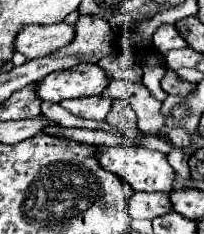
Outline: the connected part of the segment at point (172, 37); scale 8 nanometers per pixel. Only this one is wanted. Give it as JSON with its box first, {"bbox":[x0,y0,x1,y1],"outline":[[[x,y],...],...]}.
{"bbox":[153,24,187,54],"outline":[[[167,24],[167,26],[161,26],[155,36],[153,36],[153,46],[157,52],[165,54],[169,50],[175,50],[175,48],[185,48],[187,42],[179,36],[179,32],[175,30],[173,24]]]}

